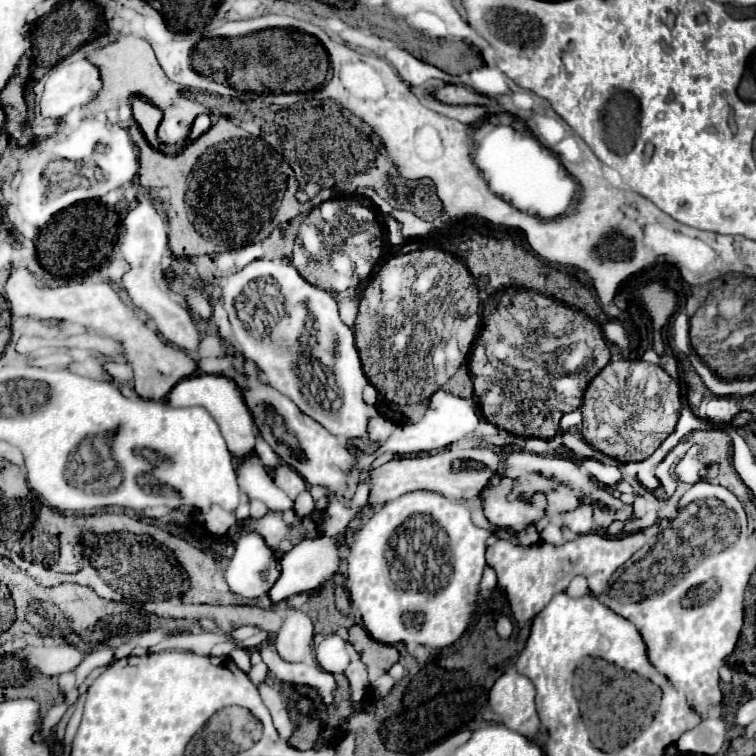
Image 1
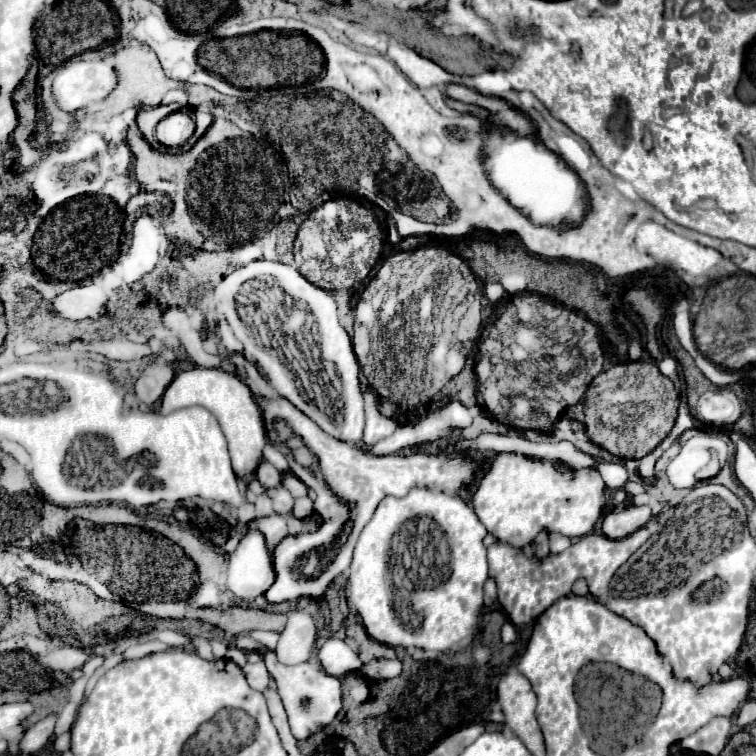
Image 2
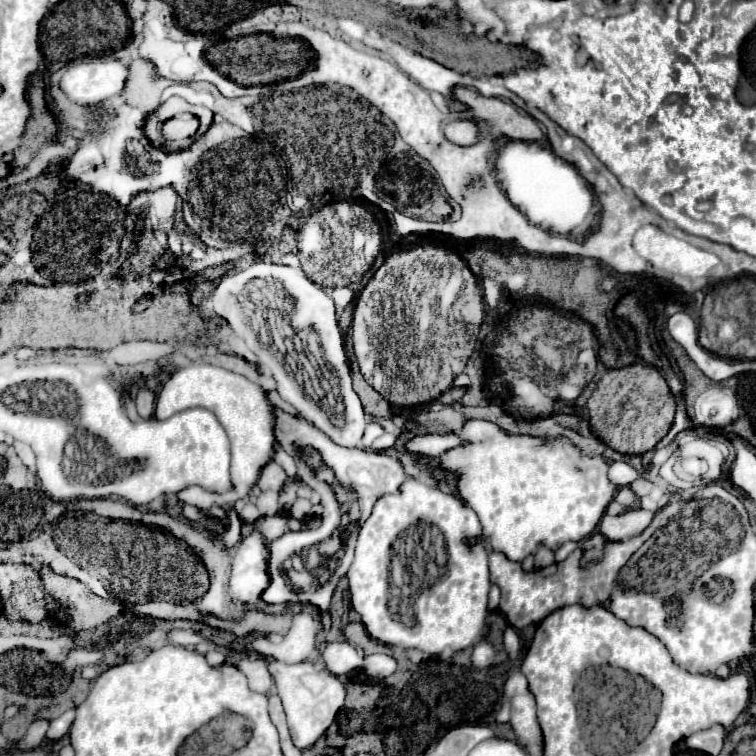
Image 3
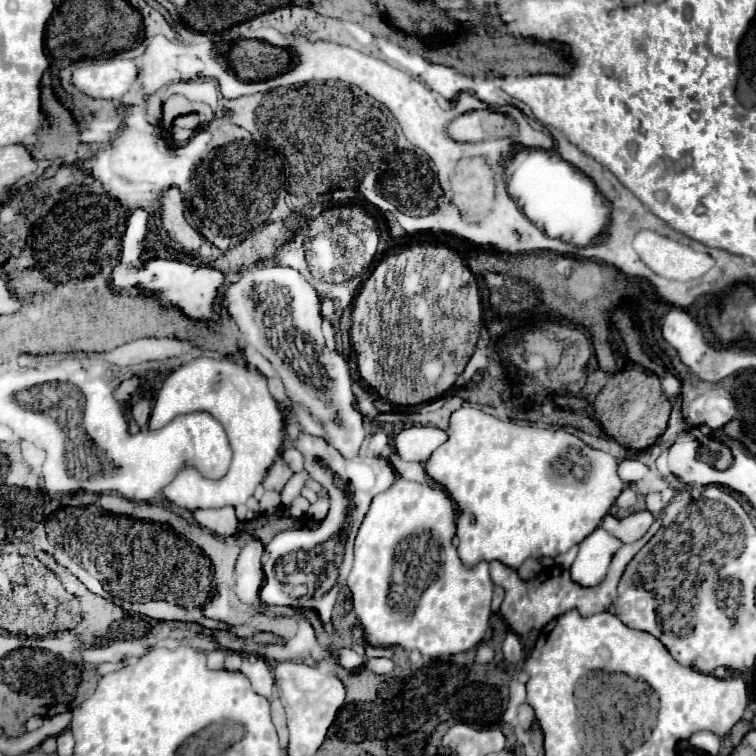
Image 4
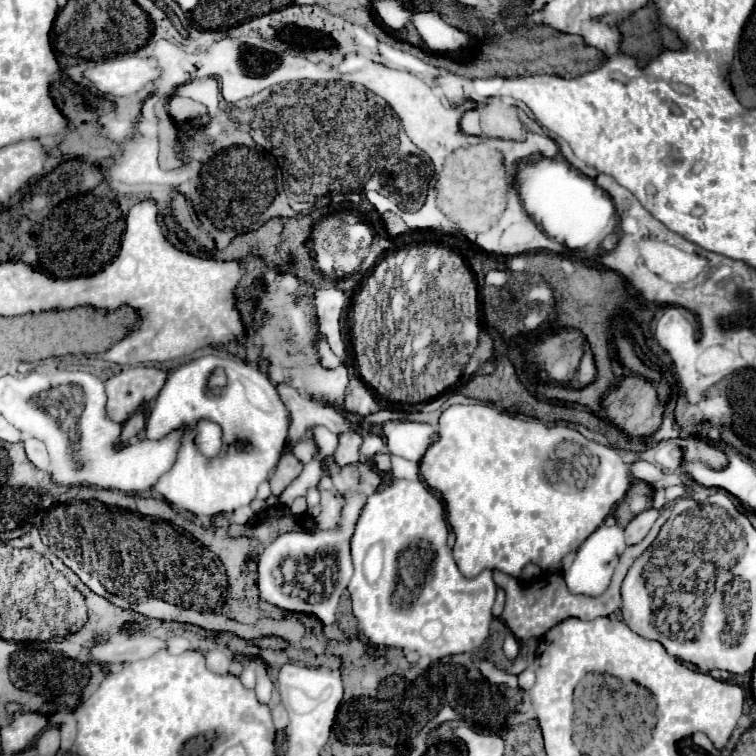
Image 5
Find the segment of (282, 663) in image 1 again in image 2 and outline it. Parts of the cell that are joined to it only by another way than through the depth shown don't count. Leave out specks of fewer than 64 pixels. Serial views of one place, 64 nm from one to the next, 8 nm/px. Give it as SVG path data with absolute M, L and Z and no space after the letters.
M272 650L264 652L264 664L266 664L270 676L276 680L278 694L288 712L290 728L292 728L292 734L296 740L308 738L318 728L322 728L334 720L334 716L342 708L342 690L340 690L338 678L326 674L316 662L304 662L304 664L296 664L296 666L280 664Z

